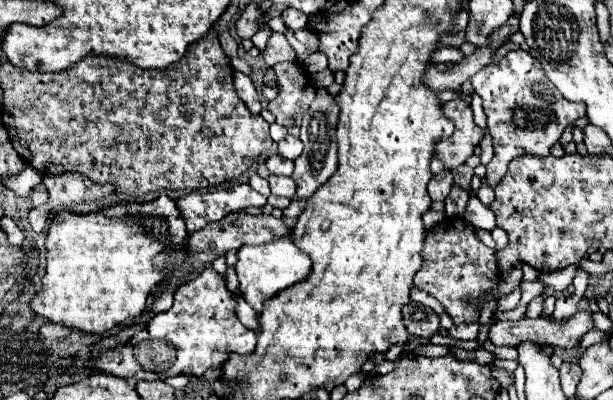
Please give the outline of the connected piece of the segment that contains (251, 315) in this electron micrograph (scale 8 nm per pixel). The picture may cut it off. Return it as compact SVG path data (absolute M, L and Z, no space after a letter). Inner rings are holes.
M237 298L237 316L239 320L243 320L243 324L247 324L247 328L259 332L259 322L257 322L257 314L253 312L253 308L249 308L249 304L243 298Z

